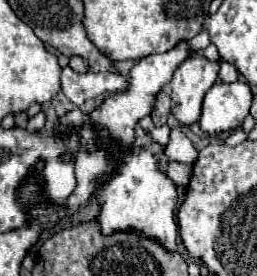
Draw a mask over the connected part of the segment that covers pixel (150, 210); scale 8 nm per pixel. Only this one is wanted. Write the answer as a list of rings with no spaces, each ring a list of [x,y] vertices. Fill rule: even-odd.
[[[133,147],[125,151],[125,155],[113,155],[121,159],[121,167],[117,173],[105,183],[99,185],[93,201],[101,203],[101,213],[97,221],[101,223],[101,231],[111,235],[113,231],[139,231],[147,237],[157,239],[167,249],[177,249],[177,223],[175,223],[175,207],[177,207],[177,191],[175,183],[159,171],[157,159],[149,149]]]

